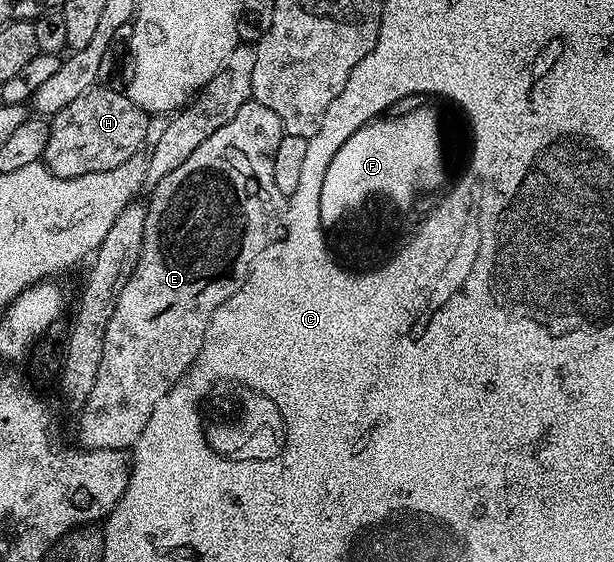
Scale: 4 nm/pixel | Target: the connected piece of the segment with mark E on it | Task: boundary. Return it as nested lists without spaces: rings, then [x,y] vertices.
[[[250,100],[247,104],[243,104],[243,108],[239,108],[239,112],[235,116],[235,120],[231,120],[231,124],[223,124],[223,128],[219,128],[219,132],[215,132],[207,140],[203,140],[203,144],[199,144],[199,148],[195,148],[195,152],[191,152],[191,156],[187,156],[187,160],[183,160],[183,164],[179,164],[179,168],[175,168],[175,172],[163,176],[163,180],[159,180],[157,185],[152,187],[153,199],[147,202],[145,212],[143,252],[139,256],[139,264],[135,268],[135,272],[131,272],[131,280],[127,280],[127,288],[123,288],[123,292],[119,292],[119,304],[115,304],[111,324],[107,324],[107,336],[103,336],[103,360],[99,360],[99,376],[95,380],[95,388],[91,388],[91,396],[87,396],[85,405],[79,410],[81,419],[77,422],[77,438],[81,441],[78,443],[84,449],[128,451],[137,445],[143,428],[147,428],[147,420],[151,420],[151,412],[155,412],[155,404],[159,404],[159,400],[163,400],[163,396],[167,396],[169,389],[181,379],[181,375],[193,365],[194,360],[199,356],[211,316],[224,302],[231,300],[231,296],[235,296],[235,292],[239,292],[241,285],[250,281],[253,265],[258,258],[268,251],[265,249],[273,241],[274,245],[282,237],[286,227],[287,195],[279,192],[279,187],[275,184],[275,148],[279,148],[282,133],[279,116],[275,116],[275,112],[271,112],[271,108]]]

